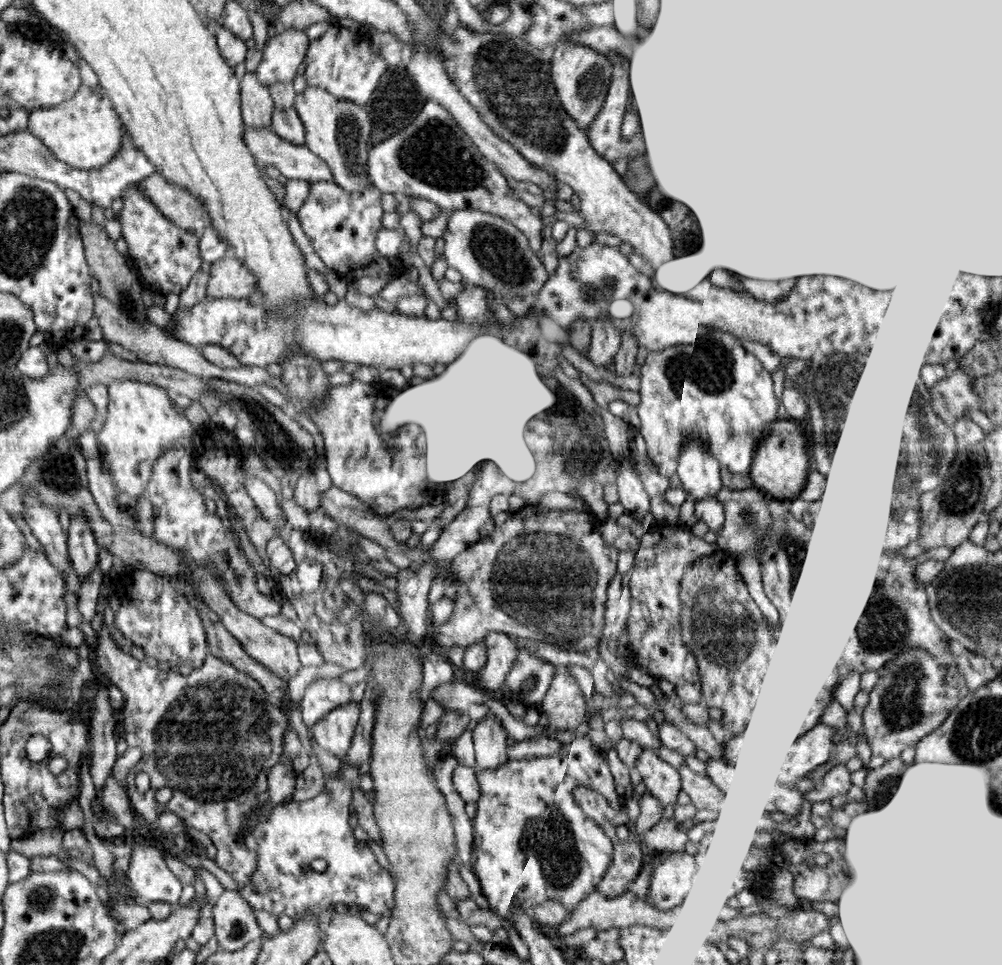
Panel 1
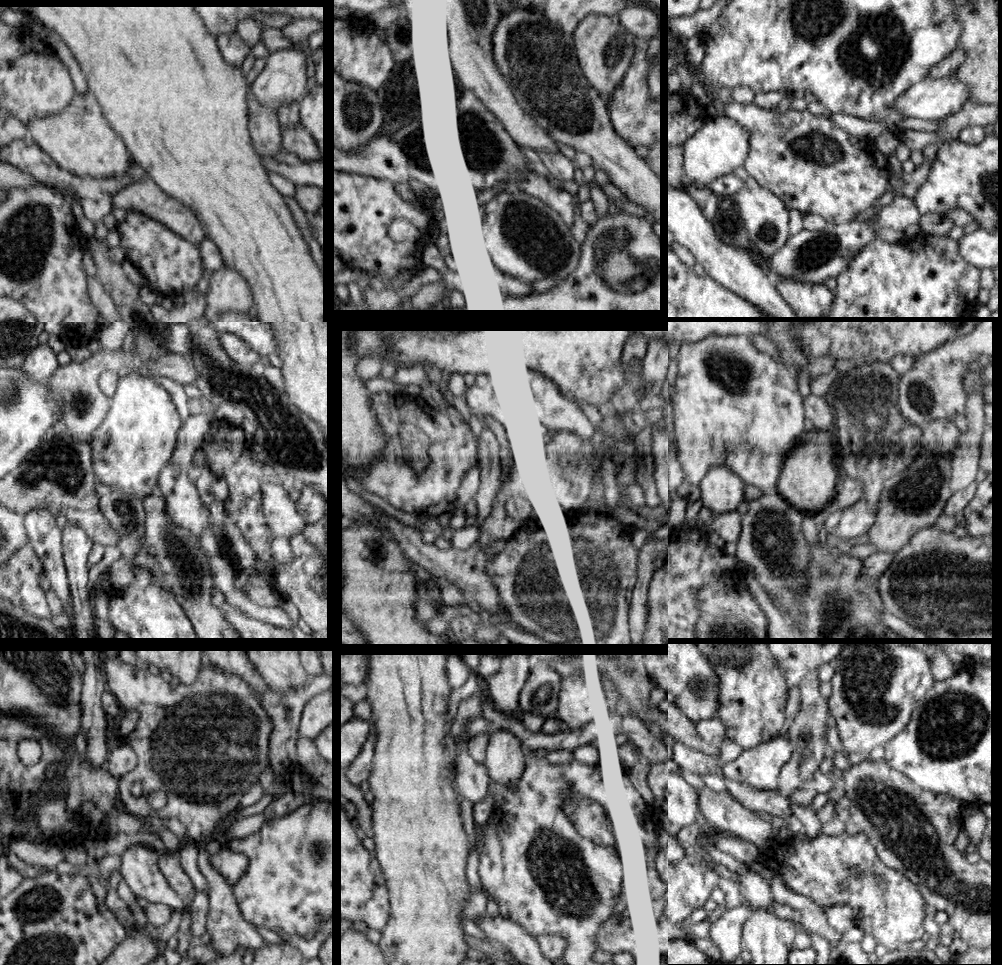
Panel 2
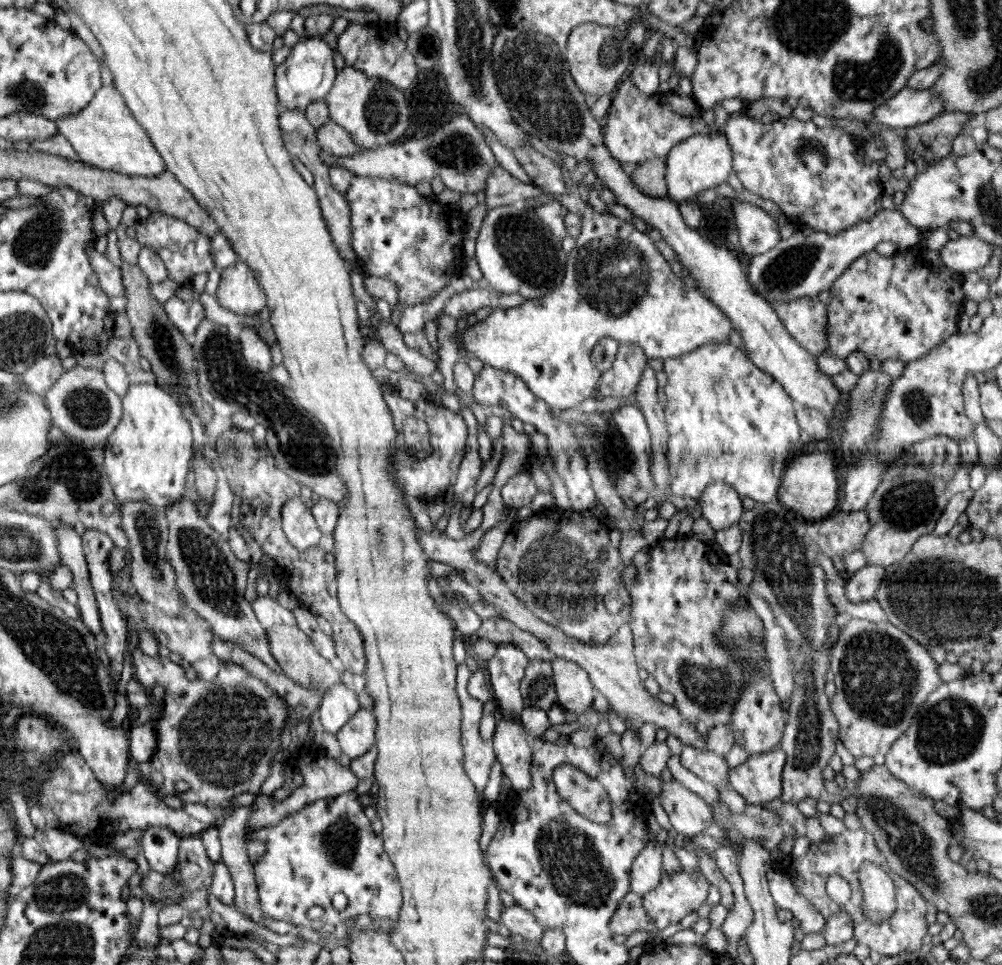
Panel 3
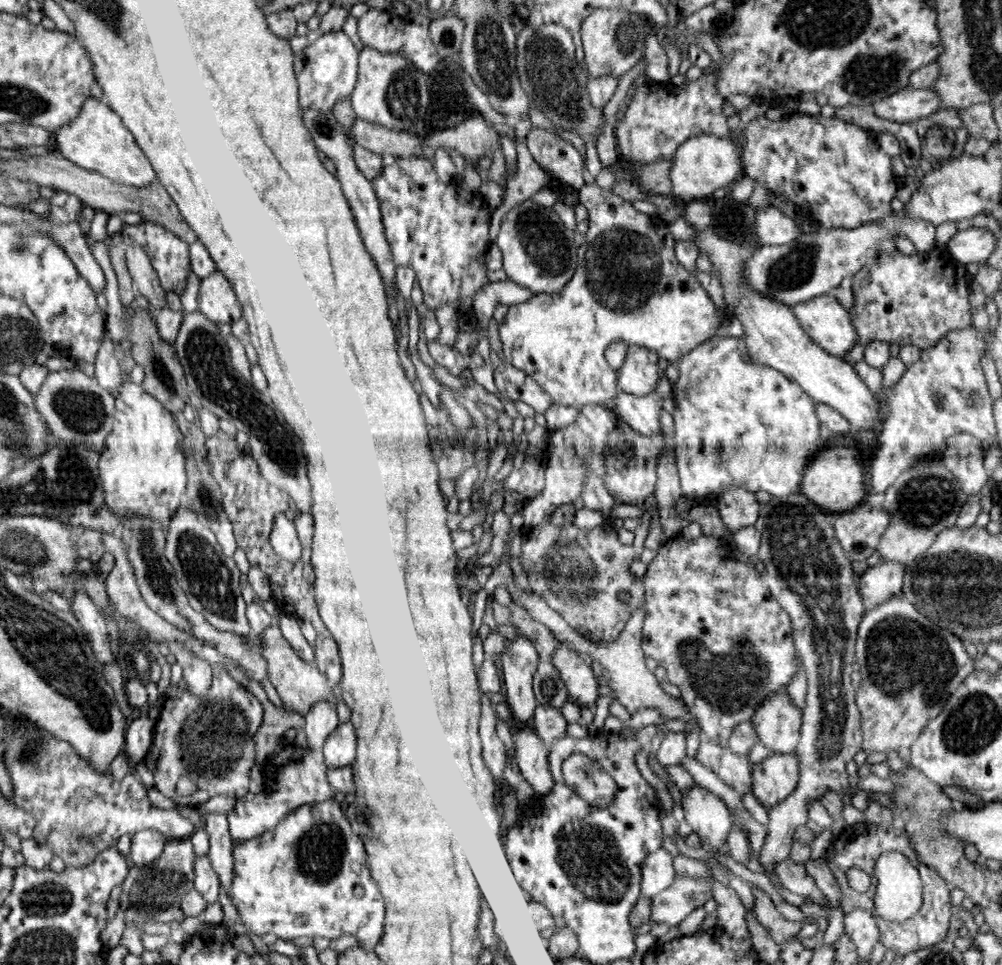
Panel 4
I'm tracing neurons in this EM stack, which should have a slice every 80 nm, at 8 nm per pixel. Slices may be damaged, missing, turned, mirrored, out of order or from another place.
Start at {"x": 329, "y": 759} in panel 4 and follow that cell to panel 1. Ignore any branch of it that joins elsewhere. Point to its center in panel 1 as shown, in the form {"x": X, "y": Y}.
{"x": 335, "y": 733}

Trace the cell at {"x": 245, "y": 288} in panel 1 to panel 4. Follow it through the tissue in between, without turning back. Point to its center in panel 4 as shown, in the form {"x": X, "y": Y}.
{"x": 217, "y": 299}

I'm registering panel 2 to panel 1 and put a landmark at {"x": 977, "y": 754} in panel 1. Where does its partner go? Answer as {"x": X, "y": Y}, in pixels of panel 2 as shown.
{"x": 947, "y": 750}

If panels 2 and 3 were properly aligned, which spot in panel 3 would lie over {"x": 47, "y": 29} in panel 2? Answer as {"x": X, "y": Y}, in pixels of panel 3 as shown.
{"x": 72, "y": 20}

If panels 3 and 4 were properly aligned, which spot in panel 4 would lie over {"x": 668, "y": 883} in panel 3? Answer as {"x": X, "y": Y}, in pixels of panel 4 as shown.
{"x": 683, "y": 878}

